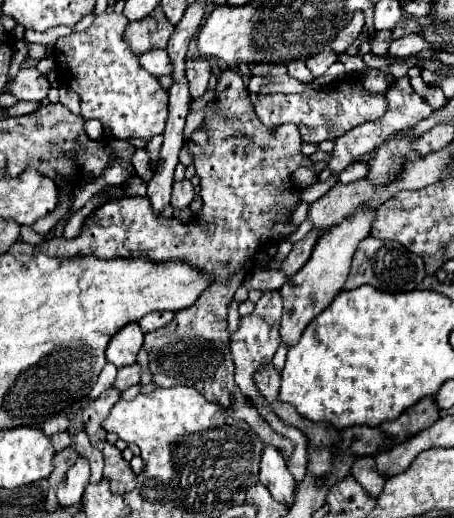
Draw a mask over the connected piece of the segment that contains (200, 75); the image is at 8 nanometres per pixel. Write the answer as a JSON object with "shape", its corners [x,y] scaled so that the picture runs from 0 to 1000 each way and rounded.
{"shape":[[[412,112],[407,120],[407,151],[416,158],[416,174],[425,189],[438,189],[452,181],[456,166],[460,166],[460,147],[465,147],[465,131],[460,120],[447,112]]]}

